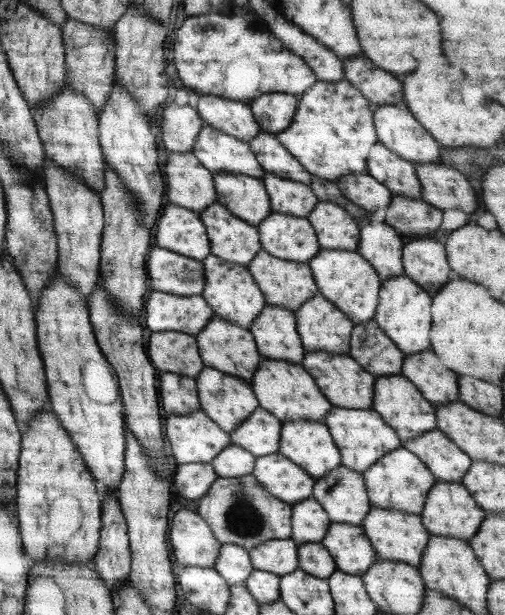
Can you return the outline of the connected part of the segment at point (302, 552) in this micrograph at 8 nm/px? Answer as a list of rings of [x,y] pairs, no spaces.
[[[302,543],[297,545],[297,568],[318,579],[328,579],[337,569],[332,557],[318,543]]]

